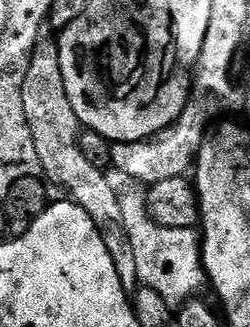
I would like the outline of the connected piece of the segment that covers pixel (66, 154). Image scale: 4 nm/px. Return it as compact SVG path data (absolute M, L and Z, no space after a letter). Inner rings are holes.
M41 37L33 43L33 46L35 45L34 50L19 85L22 92L23 115L26 118L27 127L30 128L30 136L34 136L34 148L38 151L40 169L43 177L53 187L55 187L54 185L61 186L68 193L65 195L71 201L78 203L88 213L90 220L94 220L94 224L114 260L114 268L118 268L118 280L122 280L125 290L131 292L137 289L138 286L134 264L134 248L130 248L128 234L124 231L122 212L114 188L110 188L107 173L103 169L100 171L80 151L81 127L76 124L56 126L58 44L53 37L52 39L46 37Z

